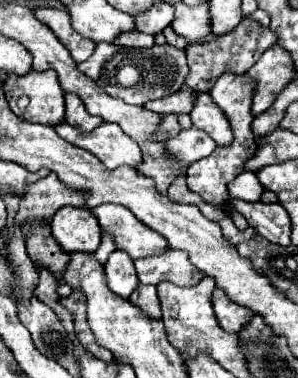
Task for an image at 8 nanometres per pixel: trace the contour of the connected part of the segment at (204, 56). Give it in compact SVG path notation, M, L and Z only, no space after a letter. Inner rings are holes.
M251 17L243 19L231 33L227 33L223 37L215 37L205 43L191 43L185 49L187 63L191 69L187 75L185 87L191 87L201 93L209 93L211 87L215 85L217 77L221 77L221 73L235 73L235 75L247 73L247 69L251 69L251 65L255 65L255 61L259 61L259 57L267 51L267 47L271 47L275 43L277 43L275 33L269 27L261 27Z

